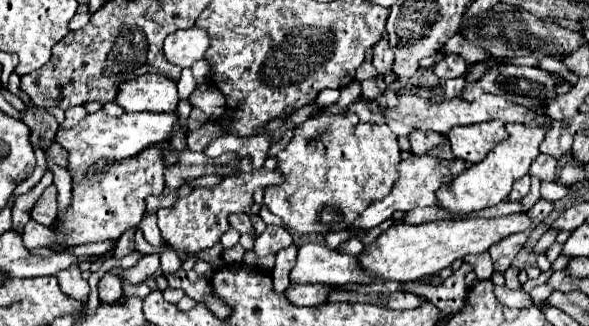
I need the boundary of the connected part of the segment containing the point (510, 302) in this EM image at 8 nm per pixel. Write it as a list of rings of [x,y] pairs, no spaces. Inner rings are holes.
[[[521,289],[509,293],[509,295],[495,295],[497,301],[501,305],[507,305],[507,307],[517,307],[517,309],[523,309],[523,307],[531,307],[531,301],[529,301],[529,294],[523,293]]]

